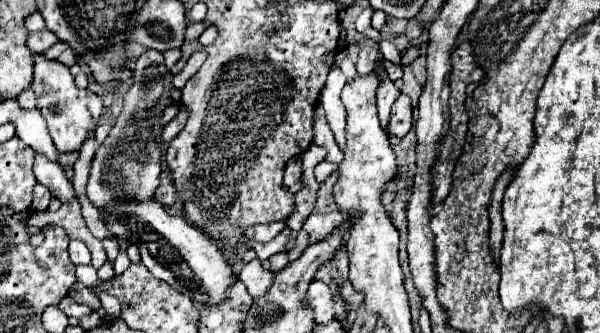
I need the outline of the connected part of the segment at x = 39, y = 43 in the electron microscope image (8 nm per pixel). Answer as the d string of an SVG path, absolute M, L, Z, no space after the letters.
M39 30L39 32L31 32L27 38L27 46L33 54L41 54L43 50L47 50L49 46L53 46L57 42L57 36L49 30Z

